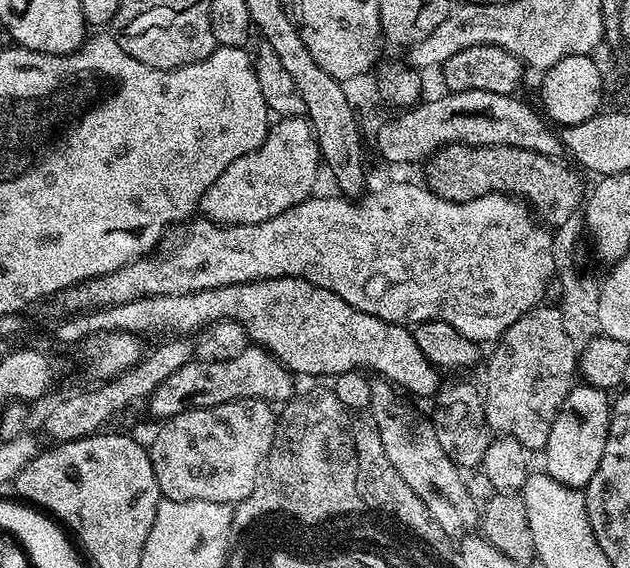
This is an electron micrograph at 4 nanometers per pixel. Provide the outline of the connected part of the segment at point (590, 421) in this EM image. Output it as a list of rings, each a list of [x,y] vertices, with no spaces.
[[[587,384],[573,385],[558,416],[554,416],[550,436],[542,451],[543,469],[555,482],[577,488],[587,487],[594,472],[598,472],[598,463],[601,462],[602,452],[606,448],[611,419],[612,402],[609,391],[599,390]]]

